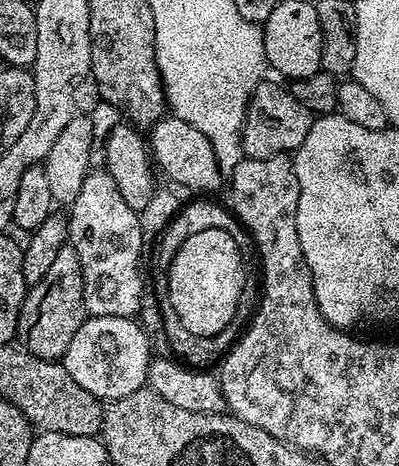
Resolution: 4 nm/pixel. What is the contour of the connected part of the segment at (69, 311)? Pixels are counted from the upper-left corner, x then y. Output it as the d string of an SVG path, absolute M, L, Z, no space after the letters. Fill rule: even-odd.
M65 246L58 250L58 258L54 258L50 270L46 270L42 282L29 287L18 314L16 334L19 343L30 354L43 360L59 361L85 319L82 266L75 250Z

